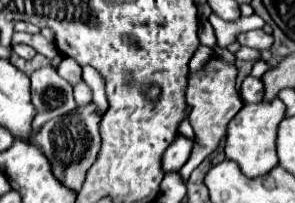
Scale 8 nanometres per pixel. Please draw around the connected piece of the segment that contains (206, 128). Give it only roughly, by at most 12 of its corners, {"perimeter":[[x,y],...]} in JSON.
{"perimeter":[[214,56],[188,76],[194,128],[184,180],[218,148],[242,108],[236,66]]}

